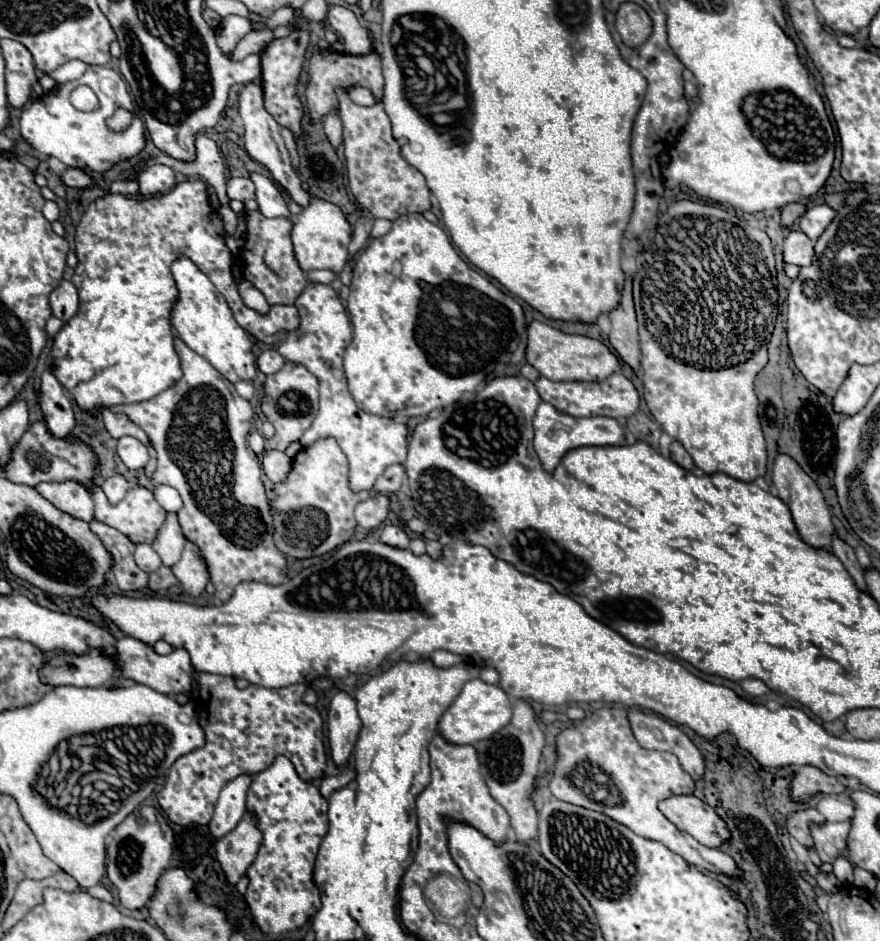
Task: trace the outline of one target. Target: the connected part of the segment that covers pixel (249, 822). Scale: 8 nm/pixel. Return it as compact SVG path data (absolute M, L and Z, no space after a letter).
M245 813L239 825L217 841L217 861L225 873L229 885L235 885L247 871L247 867L255 861L255 855L261 845L261 833L255 827L253 815Z

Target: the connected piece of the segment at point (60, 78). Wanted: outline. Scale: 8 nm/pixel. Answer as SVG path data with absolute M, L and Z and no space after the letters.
M69 61L65 65L61 65L59 69L55 69L51 75L51 79L55 79L57 83L67 83L67 81L75 81L85 73L87 65L83 61Z

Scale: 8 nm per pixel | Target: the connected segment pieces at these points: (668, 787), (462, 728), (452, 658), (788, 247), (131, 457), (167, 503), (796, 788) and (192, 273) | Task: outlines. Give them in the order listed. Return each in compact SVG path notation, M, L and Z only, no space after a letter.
M603 707L585 717L579 723L565 727L555 739L557 759L553 763L553 777L549 781L549 791L553 797L599 811L617 823L629 827L633 833L661 841L673 853L681 855L687 863L715 873L729 873L739 877L741 871L735 867L735 861L711 847L703 847L691 835L679 831L663 813L657 809L657 803L669 795L693 793L695 781L687 775L667 751L647 751L633 737L627 721L627 709Z
M471 679L465 683L459 697L447 709L447 715L439 721L439 735L451 745L471 745L473 741L489 739L511 719L511 701L505 691L497 685L487 685L481 679Z
M437 651L437 653L431 655L431 659L437 667L451 667L451 665L465 661L461 655L455 655L455 653L449 653L449 651Z
M793 229L787 237L785 237L785 245L783 245L783 257L785 263L793 263L799 267L805 267L811 263L815 243L799 229Z
M121 437L117 441L117 455L129 469L143 469L149 461L147 447L135 437Z
M155 485L153 495L155 495L157 503L159 503L165 511L177 513L177 511L181 509L181 505L183 505L179 493L177 493L173 487L169 487L169 485Z
M811 765L801 767L791 779L791 801L795 801L795 803L809 801L817 793L839 795L845 791L843 779L847 778L825 775L823 771L819 771L817 767L811 767Z
M179 255L179 259L173 261L171 275L179 291L171 311L171 325L175 333L187 343L187 347L205 357L231 383L237 383L239 379L253 381L257 377L255 357L251 353L253 343L249 333L233 319L225 297L215 289L209 277L203 275L201 269L195 267L195 263L191 263L191 259L187 259L185 255Z

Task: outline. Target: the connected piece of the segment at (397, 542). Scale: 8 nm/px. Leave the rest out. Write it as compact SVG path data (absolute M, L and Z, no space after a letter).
M385 525L381 529L381 543L387 543L391 547L399 547L399 549L407 549L409 547L409 537L405 531L401 531L397 525Z

